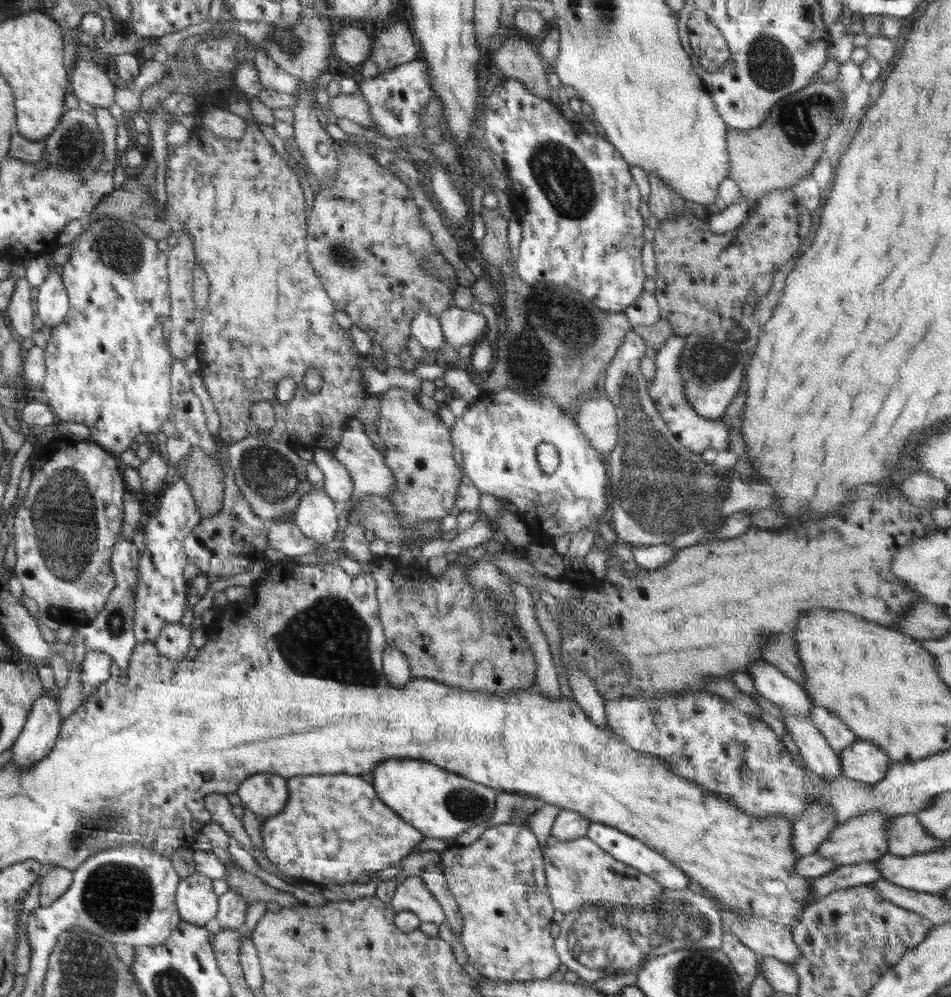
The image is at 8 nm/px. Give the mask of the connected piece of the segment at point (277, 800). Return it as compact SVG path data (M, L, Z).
M264 772L249 776L235 793L240 796L242 806L270 818L281 814L282 808L286 807L290 788L285 777Z

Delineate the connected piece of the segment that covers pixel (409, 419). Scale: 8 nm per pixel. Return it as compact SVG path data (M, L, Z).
M391 388L378 393L377 399L379 417L376 430L384 442L379 451L384 457L384 465L396 479L396 490L386 498L392 500L397 514L402 514L400 523L406 529L428 521L441 521L451 514L460 486L460 468L452 458L450 430L436 416L436 408L426 410L418 400L414 402L412 390Z

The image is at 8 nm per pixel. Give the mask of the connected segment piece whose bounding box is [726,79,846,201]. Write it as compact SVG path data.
M816 79L806 88L792 93L778 104L774 104L762 126L744 131L728 128L726 131L729 158L728 176L736 182L743 198L749 201L760 200L772 190L790 189L803 176L809 175L817 166L820 154L822 154L822 144L828 137L830 128L843 118L842 106L844 106L845 98L846 96L841 94L841 90L834 81Z

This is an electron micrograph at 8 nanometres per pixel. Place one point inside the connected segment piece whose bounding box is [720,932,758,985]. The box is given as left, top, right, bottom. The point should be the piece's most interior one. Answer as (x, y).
(744, 961)

